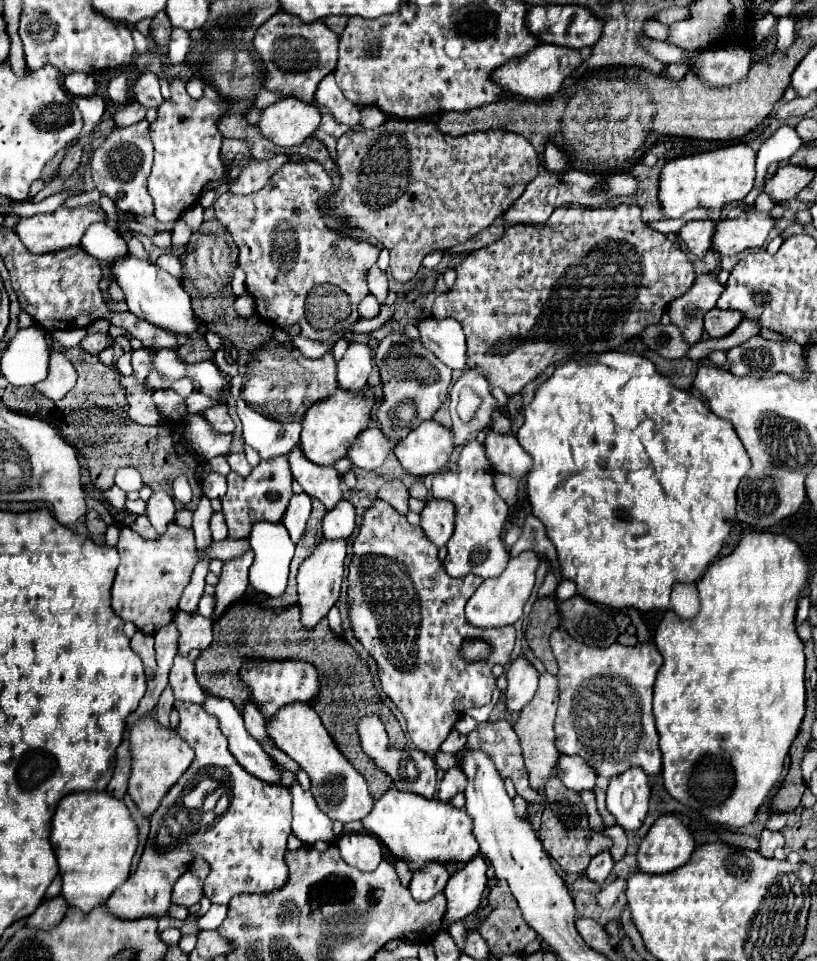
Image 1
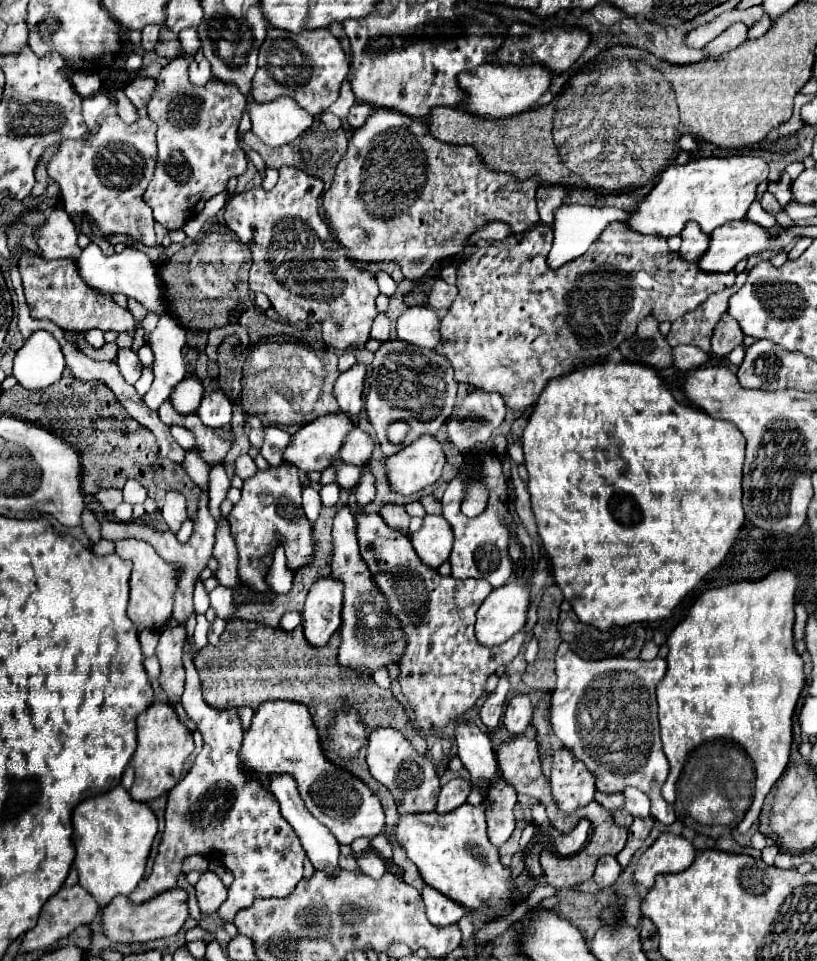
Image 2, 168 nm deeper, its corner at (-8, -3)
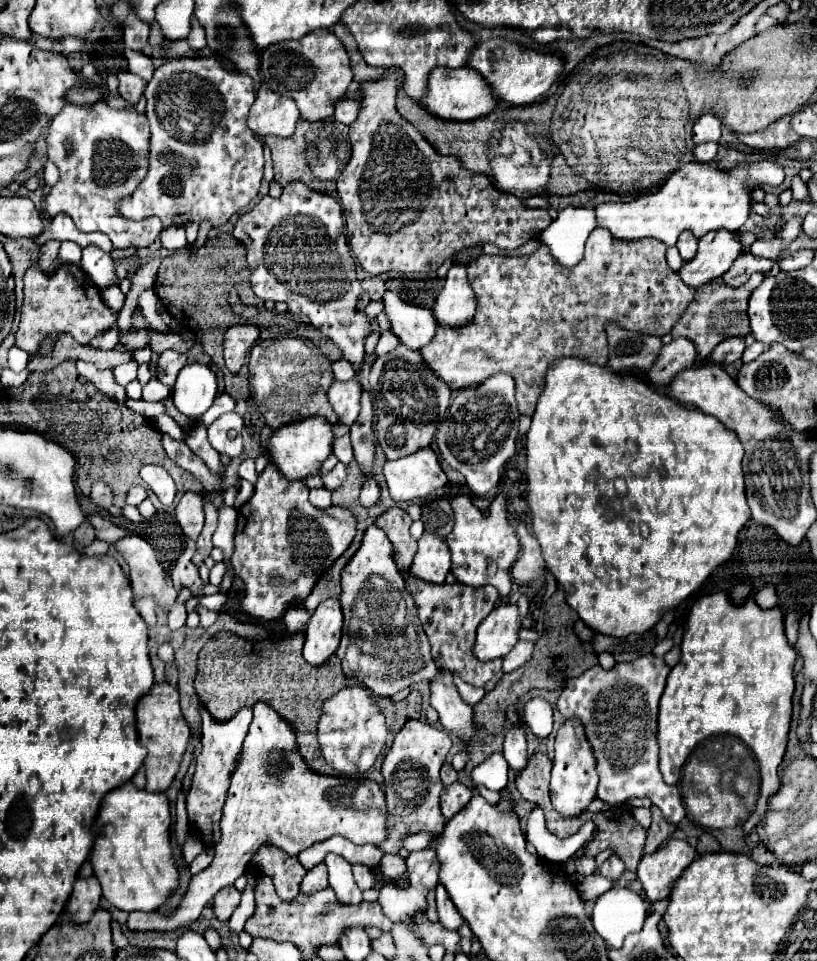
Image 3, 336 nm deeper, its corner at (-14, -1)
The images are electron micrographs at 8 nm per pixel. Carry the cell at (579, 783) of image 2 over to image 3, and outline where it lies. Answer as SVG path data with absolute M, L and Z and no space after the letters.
M570 719L560 727L556 735L556 755L554 755L552 781L550 781L552 805L564 817L580 815L596 797L596 787L598 787L598 773L594 769L594 755L590 743L586 741L584 727L580 725L580 721Z

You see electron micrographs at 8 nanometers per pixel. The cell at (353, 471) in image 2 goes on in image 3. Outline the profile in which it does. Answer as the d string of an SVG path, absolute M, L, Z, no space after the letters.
M338 463L332 471L328 471L328 473L324 473L324 475L322 475L324 487L326 487L326 489L330 489L330 491L334 491L336 487L340 487L340 485L344 483L346 475L348 475L348 465Z

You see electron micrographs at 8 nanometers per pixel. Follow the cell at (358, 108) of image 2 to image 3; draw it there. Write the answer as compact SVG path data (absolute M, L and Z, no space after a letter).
M342 99L338 105L336 105L336 121L344 123L344 125L352 125L352 121L356 121L360 113L360 101L352 101L352 99Z

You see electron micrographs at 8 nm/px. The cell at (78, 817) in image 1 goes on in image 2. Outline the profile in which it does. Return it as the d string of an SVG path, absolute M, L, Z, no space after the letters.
M118 785L108 793L82 801L72 815L74 847L80 885L98 905L108 905L116 895L130 895L144 877L146 861L158 833L158 819L146 803L138 803Z

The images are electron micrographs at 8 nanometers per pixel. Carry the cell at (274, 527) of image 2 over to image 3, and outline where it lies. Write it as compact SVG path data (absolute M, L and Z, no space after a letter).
M272 463L258 475L254 485L254 495L248 503L238 509L238 529L234 537L234 555L232 565L236 575L244 581L244 595L240 599L240 611L260 617L264 621L280 619L290 603L302 603L318 577L348 549L350 541L356 533L356 519L352 513L340 505L332 505L330 509L316 509L308 501L308 487L304 481L288 481Z

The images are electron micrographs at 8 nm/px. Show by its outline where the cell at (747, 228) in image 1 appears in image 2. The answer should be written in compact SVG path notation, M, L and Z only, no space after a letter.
M752 221L726 223L710 233L710 245L698 259L698 269L706 273L728 273L740 259L764 251L770 239L766 229Z

